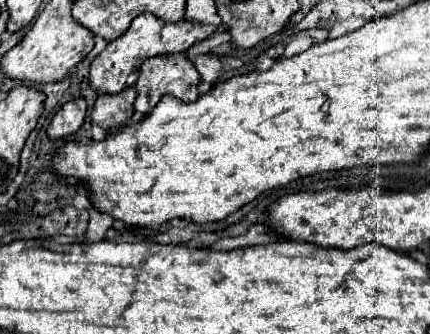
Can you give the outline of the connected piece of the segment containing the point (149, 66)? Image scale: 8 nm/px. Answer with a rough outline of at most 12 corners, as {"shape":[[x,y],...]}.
{"shape":[[185,54],[147,58],[135,110],[147,116],[167,94],[195,102],[199,72]]}

